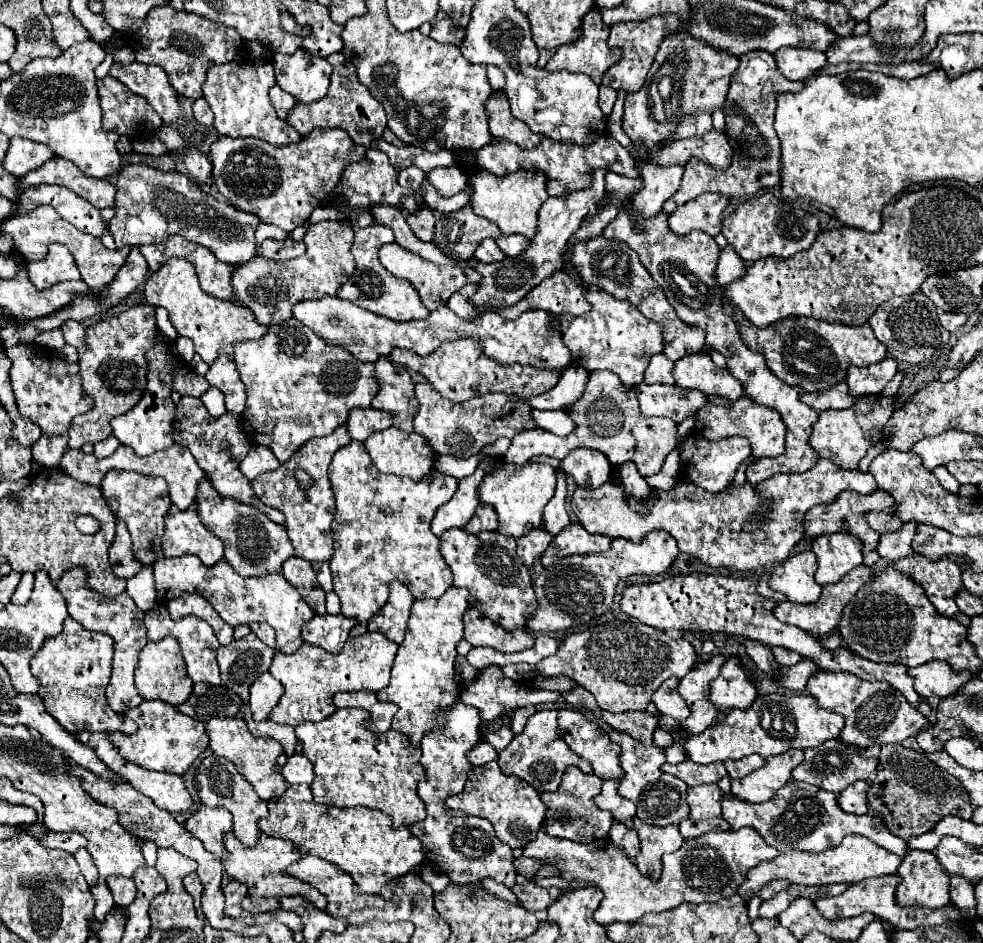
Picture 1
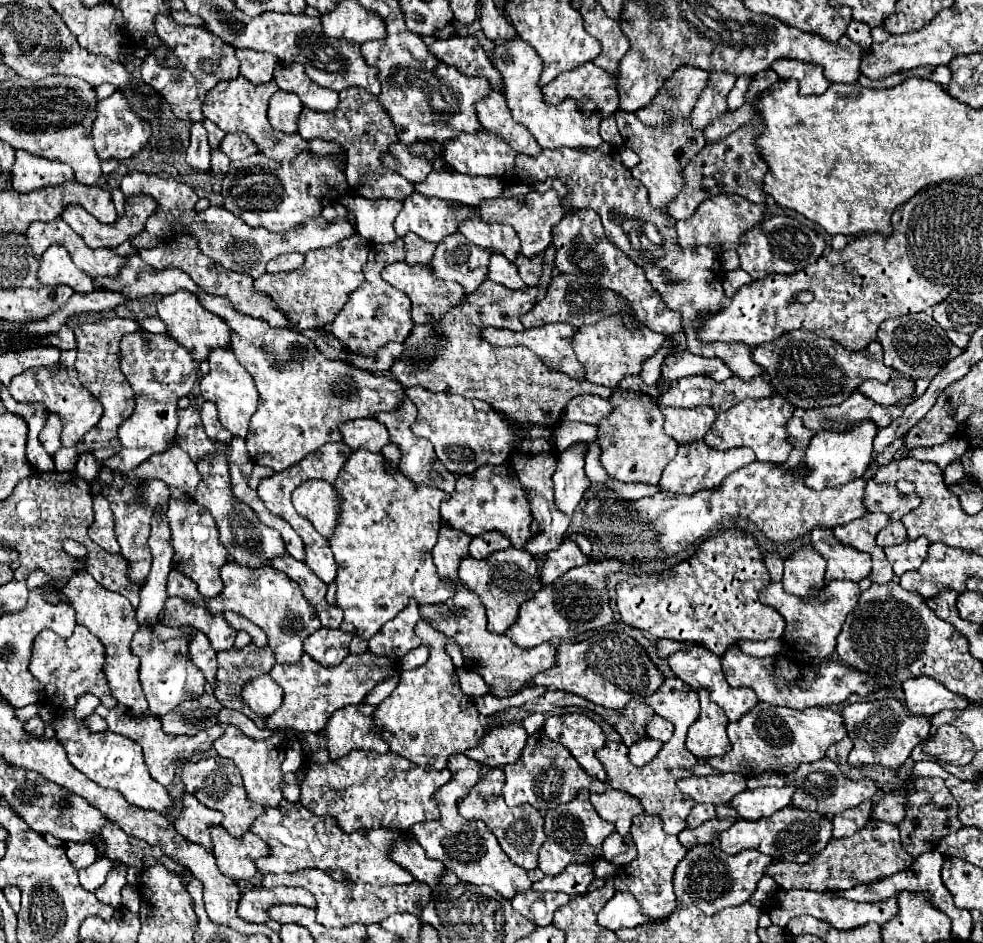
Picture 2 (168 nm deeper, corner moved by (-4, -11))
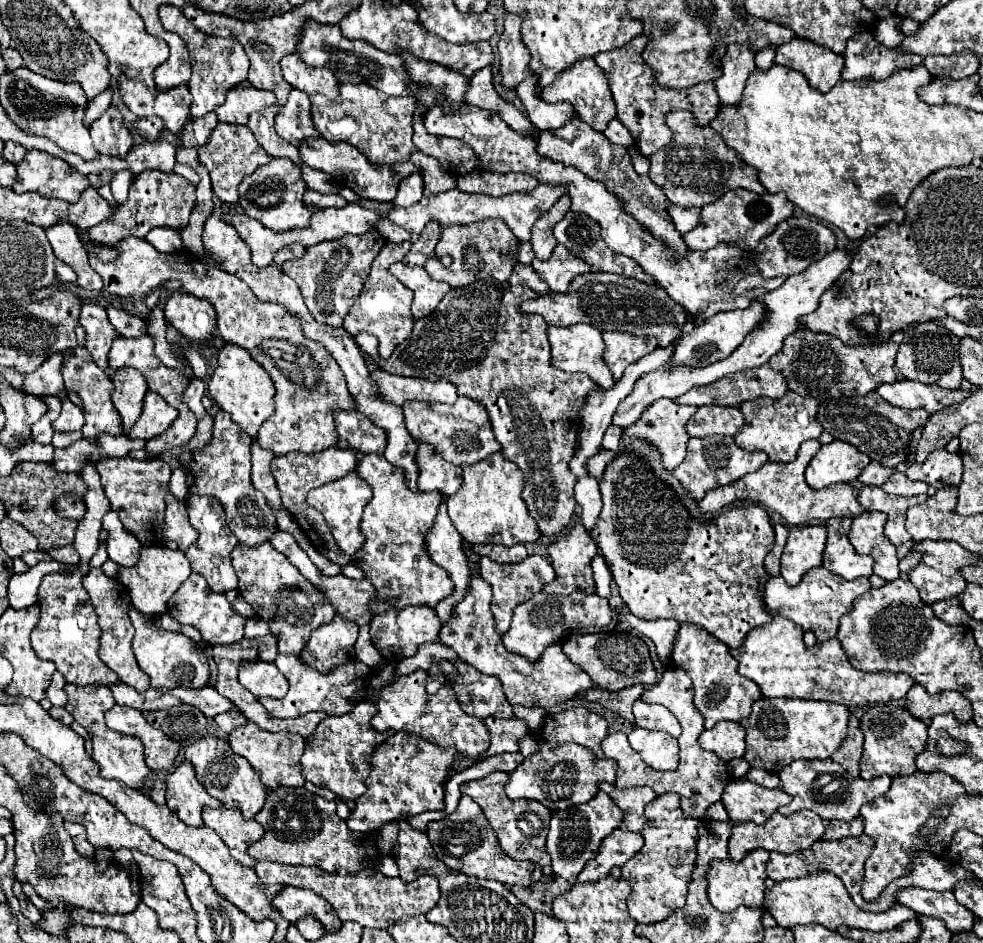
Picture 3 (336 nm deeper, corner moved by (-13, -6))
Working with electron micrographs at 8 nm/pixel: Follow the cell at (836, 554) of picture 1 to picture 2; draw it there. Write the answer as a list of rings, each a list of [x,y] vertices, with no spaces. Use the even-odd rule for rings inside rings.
[[[815,527],[811,531],[811,545],[827,561],[825,583],[831,579],[847,579],[857,583],[871,573],[871,557],[861,555],[853,547],[843,547],[837,541],[831,543],[829,527]]]

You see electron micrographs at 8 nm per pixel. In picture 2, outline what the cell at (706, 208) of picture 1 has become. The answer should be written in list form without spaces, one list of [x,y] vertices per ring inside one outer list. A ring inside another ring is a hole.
[[[729,193],[715,195],[707,201],[703,201],[689,219],[677,221],[677,227],[675,227],[677,241],[679,241],[681,247],[705,245],[705,247],[713,249],[715,253],[725,253],[725,251],[737,249],[739,247],[739,237],[745,231],[749,231],[749,229],[753,229],[753,227],[757,227],[759,223],[765,221],[763,219],[765,211],[767,211],[767,205],[751,203],[741,195],[729,195]]]

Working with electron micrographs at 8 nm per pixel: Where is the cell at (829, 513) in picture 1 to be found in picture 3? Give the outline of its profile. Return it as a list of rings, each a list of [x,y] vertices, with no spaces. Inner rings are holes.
[[[866,512],[852,522],[852,530],[848,534],[850,544],[858,554],[868,554],[874,558],[874,574],[892,582],[900,578],[896,546],[888,542],[884,536],[884,512]]]

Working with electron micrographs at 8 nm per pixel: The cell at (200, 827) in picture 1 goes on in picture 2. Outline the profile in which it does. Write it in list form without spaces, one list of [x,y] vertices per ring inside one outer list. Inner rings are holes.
[[[183,793],[183,807],[181,815],[175,819],[175,829],[189,841],[195,841],[211,851],[211,837],[209,827],[221,825],[223,815],[221,811],[213,811],[201,805],[191,793]]]

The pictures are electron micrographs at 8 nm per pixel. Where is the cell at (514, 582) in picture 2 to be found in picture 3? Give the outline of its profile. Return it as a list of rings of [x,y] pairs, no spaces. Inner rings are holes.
[[[482,556],[480,558],[480,574],[482,578],[492,586],[494,598],[492,598],[492,614],[496,620],[496,630],[500,634],[504,634],[510,628],[510,620],[514,614],[514,608],[526,600],[530,600],[536,592],[540,592],[544,588],[544,584],[554,580],[554,568],[552,564],[544,558],[544,556],[528,556],[524,562],[514,562],[514,564],[498,564],[492,562],[490,558]]]

